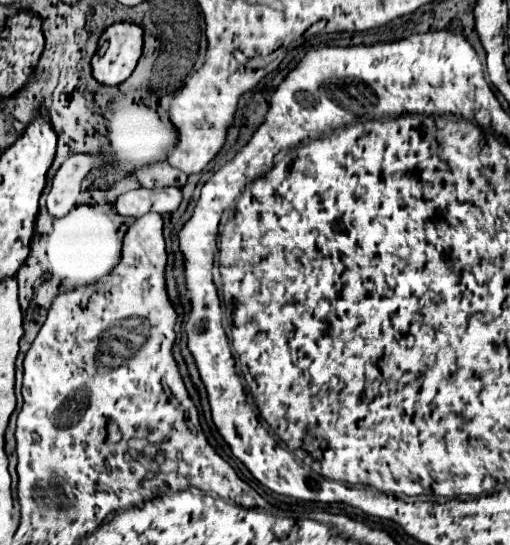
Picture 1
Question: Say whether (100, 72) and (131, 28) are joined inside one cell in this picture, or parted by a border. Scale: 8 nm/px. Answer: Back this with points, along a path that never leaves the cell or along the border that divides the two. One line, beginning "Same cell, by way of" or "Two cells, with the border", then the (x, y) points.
Same cell, by way of (114, 73)

